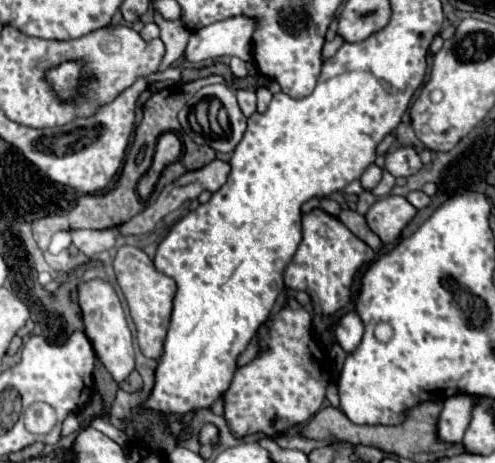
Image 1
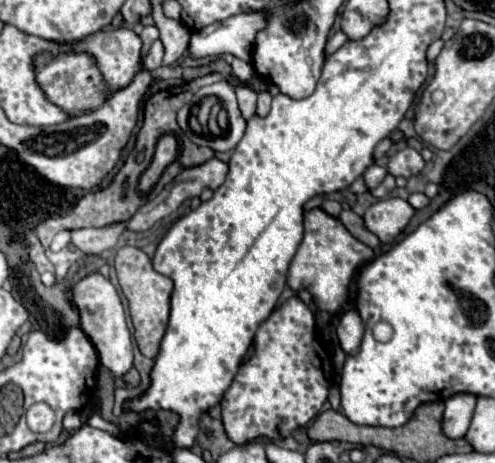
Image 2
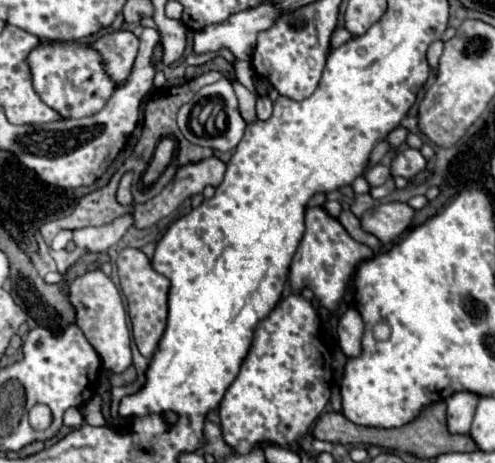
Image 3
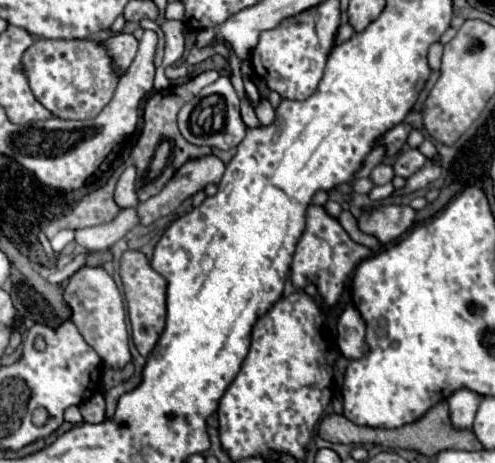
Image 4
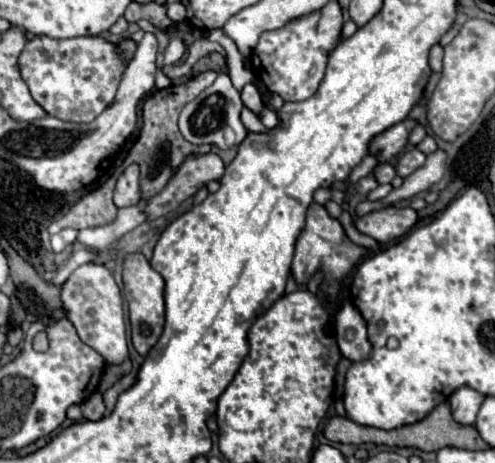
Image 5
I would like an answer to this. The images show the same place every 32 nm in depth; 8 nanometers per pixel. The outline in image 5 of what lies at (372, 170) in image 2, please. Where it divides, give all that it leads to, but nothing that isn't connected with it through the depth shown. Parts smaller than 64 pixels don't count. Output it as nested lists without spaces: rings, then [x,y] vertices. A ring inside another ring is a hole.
[[[380,164],[380,166],[376,168],[374,176],[376,176],[376,180],[378,180],[380,184],[388,184],[388,182],[392,182],[392,178],[396,178],[396,168],[394,168],[392,164]]]

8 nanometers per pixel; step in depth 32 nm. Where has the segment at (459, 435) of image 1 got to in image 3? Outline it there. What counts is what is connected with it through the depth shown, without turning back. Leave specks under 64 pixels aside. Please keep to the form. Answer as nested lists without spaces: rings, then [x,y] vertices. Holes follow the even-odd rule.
[[[456,392],[452,394],[446,404],[448,404],[448,430],[450,432],[468,432],[474,420],[474,412],[478,406],[478,394],[474,392]]]

